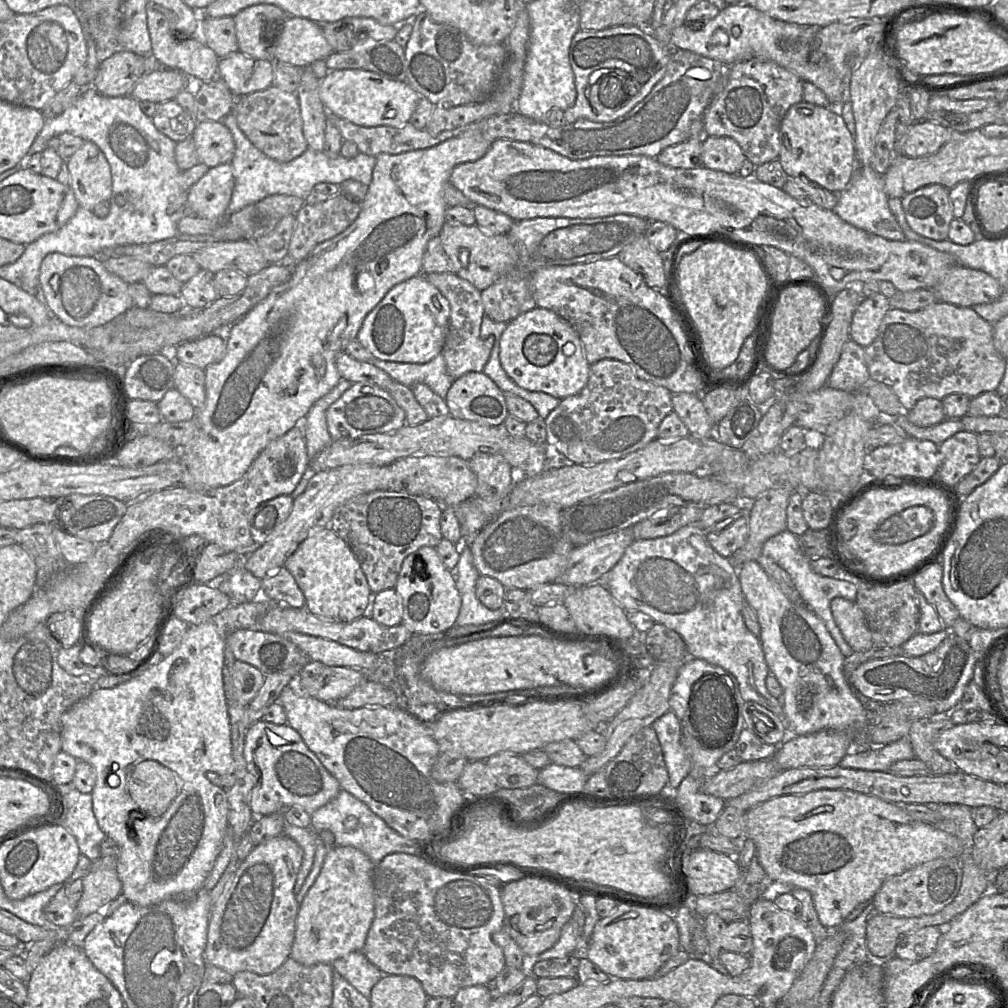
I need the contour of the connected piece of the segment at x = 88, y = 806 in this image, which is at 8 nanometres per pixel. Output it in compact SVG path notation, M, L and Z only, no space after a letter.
M51 783L57 799L57 811L55 824L65 826L75 837L80 853L87 857L91 862L101 857L100 846L106 839L105 833L100 829L92 809L92 795L79 792L71 784L60 785Z

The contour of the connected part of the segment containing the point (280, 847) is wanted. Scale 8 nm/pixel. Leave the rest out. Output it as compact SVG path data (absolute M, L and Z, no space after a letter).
M285 835L274 837L253 847L212 907L204 951L207 965L219 967L232 975L240 971L267 975L278 969L290 957L299 906L295 900L293 888L302 861L303 850Z

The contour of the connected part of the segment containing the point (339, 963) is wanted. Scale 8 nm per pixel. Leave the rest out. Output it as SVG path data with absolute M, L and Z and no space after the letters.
M363 951L350 952L335 959L332 968L368 999L372 988L384 975L368 960Z

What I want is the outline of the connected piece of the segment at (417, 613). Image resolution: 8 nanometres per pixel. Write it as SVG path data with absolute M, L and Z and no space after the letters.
M423 546L404 560L397 578L395 591L402 602L402 624L413 634L436 634L455 625L461 608L461 596L455 581L436 549Z

